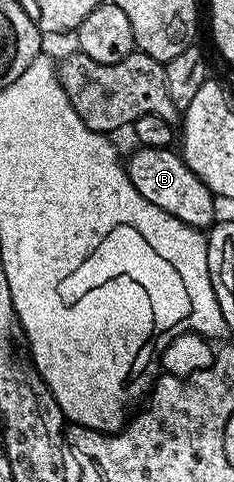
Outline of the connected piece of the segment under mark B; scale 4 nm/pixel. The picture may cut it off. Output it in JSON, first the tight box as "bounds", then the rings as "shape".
{"bounds":[124,147,216,229],"shape":[[[138,147],[131,153],[130,160],[125,160],[124,166],[144,201],[152,201],[152,205],[164,209],[164,213],[184,221],[189,227],[206,229],[215,222],[216,196],[210,192],[208,185],[204,185],[204,181],[200,181],[200,177],[196,177],[196,173],[192,173],[192,169],[188,169],[177,150]]]}

